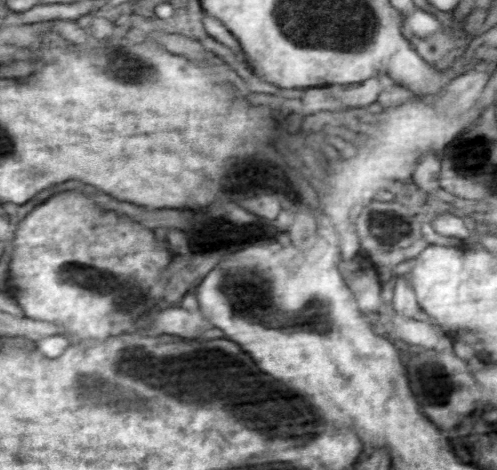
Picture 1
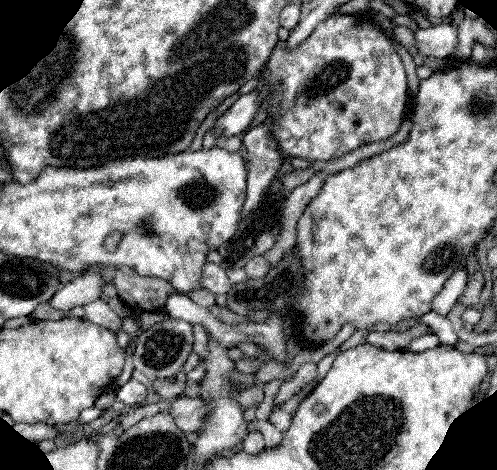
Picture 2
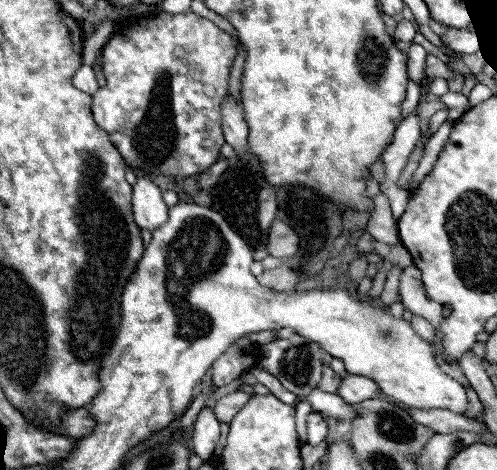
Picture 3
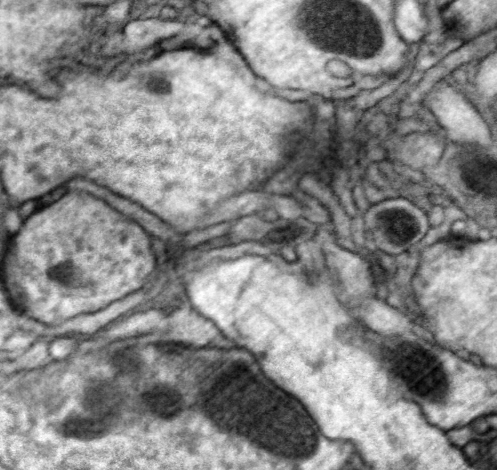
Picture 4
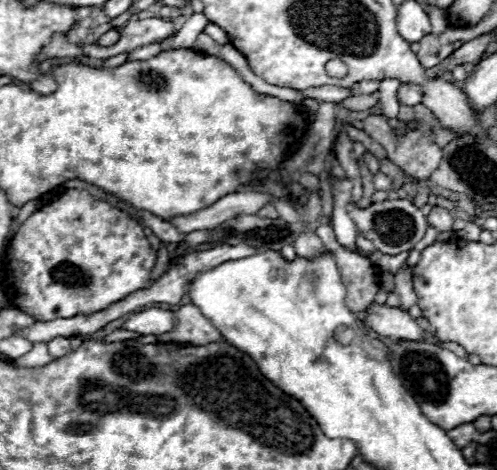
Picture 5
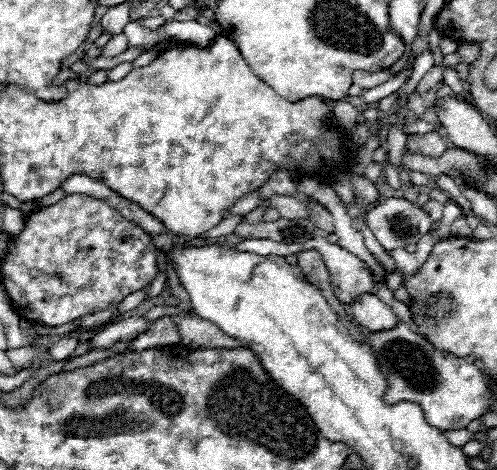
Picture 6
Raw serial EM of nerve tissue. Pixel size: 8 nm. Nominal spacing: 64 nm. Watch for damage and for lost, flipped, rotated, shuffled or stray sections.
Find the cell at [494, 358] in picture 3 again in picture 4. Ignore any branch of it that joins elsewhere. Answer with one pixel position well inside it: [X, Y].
[410, 19]

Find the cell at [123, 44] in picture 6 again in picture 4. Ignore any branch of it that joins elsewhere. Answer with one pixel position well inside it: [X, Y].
[113, 43]

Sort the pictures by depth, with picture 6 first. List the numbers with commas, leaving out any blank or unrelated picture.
6, 4, 5, 2, 1, 3

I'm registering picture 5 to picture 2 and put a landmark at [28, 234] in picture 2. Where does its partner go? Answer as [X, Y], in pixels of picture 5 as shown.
[392, 403]

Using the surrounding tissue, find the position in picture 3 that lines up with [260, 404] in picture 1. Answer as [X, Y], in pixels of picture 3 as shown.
[91, 296]

